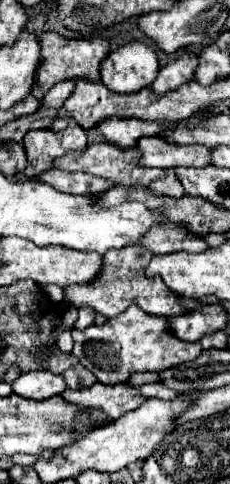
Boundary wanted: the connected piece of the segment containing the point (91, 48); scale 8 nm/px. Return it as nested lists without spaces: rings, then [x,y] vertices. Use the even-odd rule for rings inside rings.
[[[44,32],[40,38],[42,46],[42,64],[38,68],[38,76],[32,88],[32,94],[36,98],[42,98],[56,82],[70,80],[70,78],[88,78],[92,82],[100,80],[100,62],[110,52],[110,40],[108,38],[92,38],[92,40],[78,40],[78,38],[66,38],[58,32]]]

